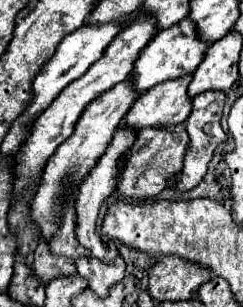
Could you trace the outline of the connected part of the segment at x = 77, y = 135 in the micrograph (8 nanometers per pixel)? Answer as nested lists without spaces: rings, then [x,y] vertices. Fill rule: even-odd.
[[[130,78],[116,84],[116,86],[112,86],[108,92],[102,92],[98,98],[94,98],[84,108],[84,112],[80,114],[80,122],[76,122],[76,126],[74,126],[72,136],[66,138],[58,146],[58,150],[48,158],[48,162],[44,166],[44,172],[42,172],[42,178],[40,178],[40,184],[38,184],[38,190],[36,190],[34,198],[32,198],[32,220],[36,222],[38,232],[46,240],[52,238],[52,234],[56,232],[56,226],[58,226],[58,218],[60,218],[58,204],[60,204],[60,188],[62,188],[62,184],[66,182],[66,178],[70,174],[74,178],[84,178],[92,170],[92,166],[96,164],[100,154],[104,154],[104,148],[112,140],[112,134],[116,132],[116,128],[124,120],[124,114],[128,114],[132,102],[136,102],[136,98],[138,98],[138,94],[132,88]]]

